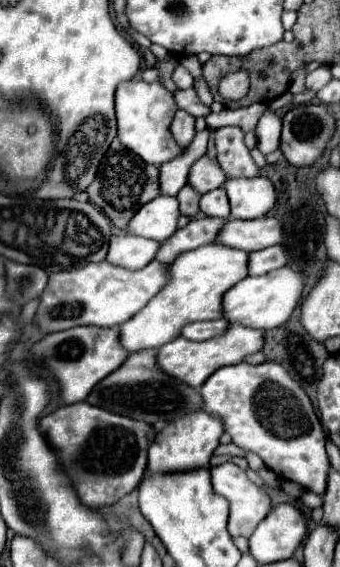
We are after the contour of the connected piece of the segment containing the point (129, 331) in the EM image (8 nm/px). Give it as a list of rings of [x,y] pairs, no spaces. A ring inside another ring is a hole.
[[[205,244],[191,252],[179,254],[175,262],[167,264],[165,286],[139,310],[129,322],[117,326],[121,346],[127,352],[161,348],[181,334],[181,326],[197,320],[217,320],[223,316],[221,296],[247,276],[247,252],[233,250],[221,244]]]

